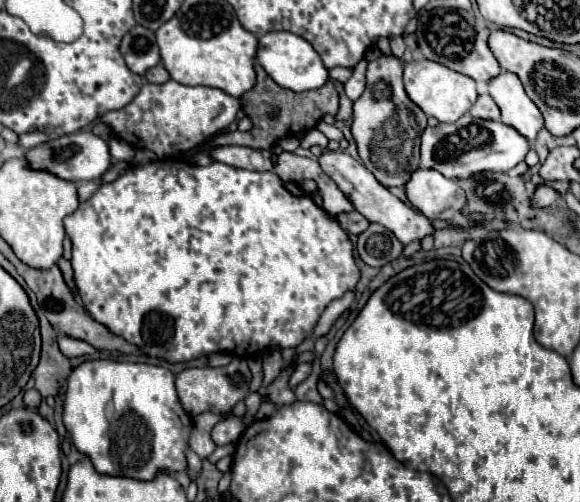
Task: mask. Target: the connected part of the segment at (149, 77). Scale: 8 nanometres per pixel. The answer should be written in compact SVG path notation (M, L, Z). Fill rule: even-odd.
M157 64L157 66L153 66L151 70L145 72L145 80L155 82L155 84L163 84L163 82L169 80L169 72L163 68L163 64Z

